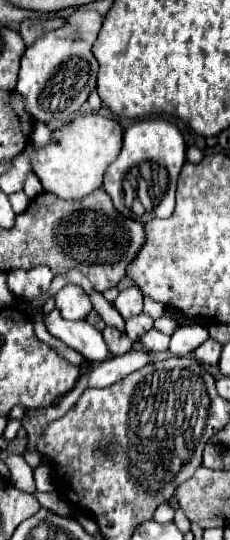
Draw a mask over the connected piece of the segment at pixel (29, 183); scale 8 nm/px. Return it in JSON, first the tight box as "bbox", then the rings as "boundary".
{"bbox":[23,173,43,199],"boundary":[[[29,173],[29,177],[25,177],[23,191],[27,193],[27,197],[31,197],[31,199],[43,191],[43,187],[41,187],[41,181],[37,179],[37,175],[35,175],[35,173]]]}

